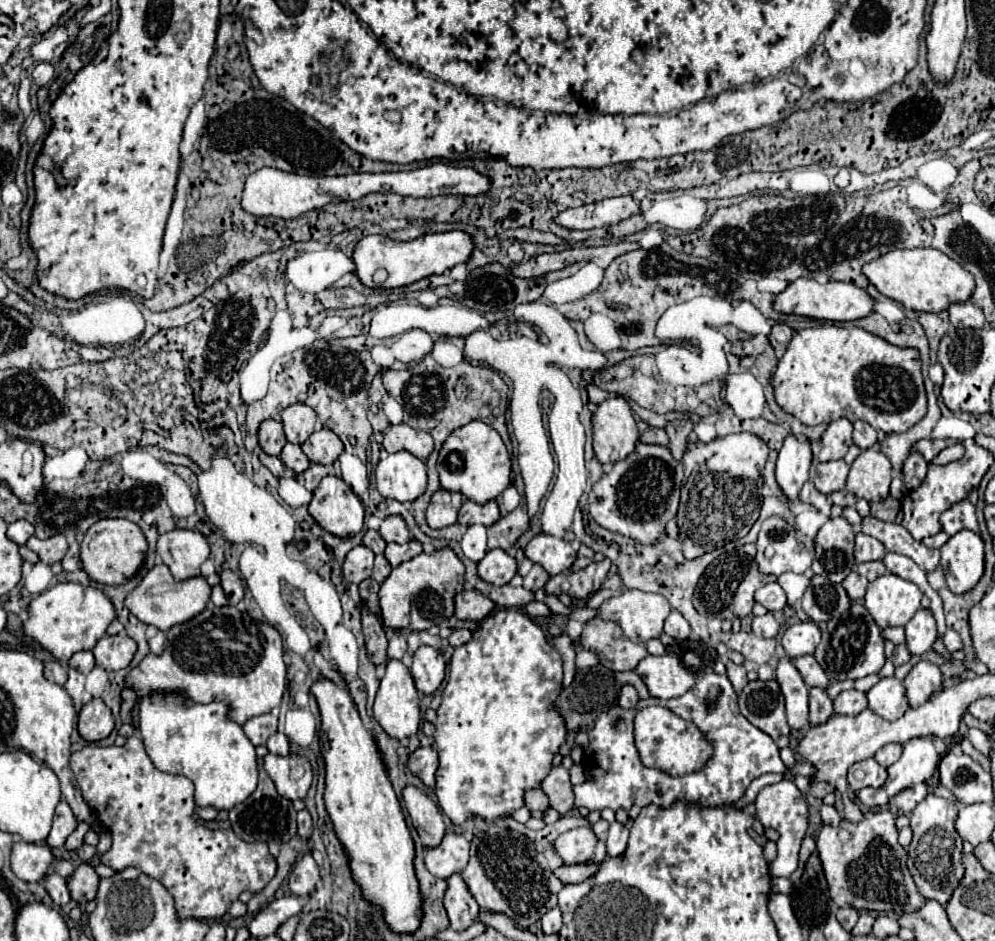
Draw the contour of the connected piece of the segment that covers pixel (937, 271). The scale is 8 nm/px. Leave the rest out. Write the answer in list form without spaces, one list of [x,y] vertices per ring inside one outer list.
[[[892,249],[890,253],[866,263],[862,273],[882,295],[914,311],[938,313],[948,309],[952,301],[968,301],[974,291],[972,275],[938,249]]]

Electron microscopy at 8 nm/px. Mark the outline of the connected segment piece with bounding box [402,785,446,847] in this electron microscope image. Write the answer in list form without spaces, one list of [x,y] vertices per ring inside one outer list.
[[[406,785],[402,791],[404,805],[410,813],[412,825],[420,835],[420,841],[426,847],[436,847],[446,833],[446,825],[442,821],[442,813],[436,803],[418,787]]]

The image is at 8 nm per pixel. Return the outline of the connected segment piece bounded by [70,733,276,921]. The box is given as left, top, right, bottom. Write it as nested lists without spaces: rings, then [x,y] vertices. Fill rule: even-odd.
[[[138,733],[128,737],[124,747],[102,747],[90,743],[82,751],[72,753],[70,769],[74,771],[84,799],[98,813],[98,819],[104,823],[104,827],[108,827],[112,833],[112,847],[100,855],[100,863],[114,871],[138,867],[142,873],[158,879],[172,893],[178,919],[220,919],[242,891],[258,893],[276,875],[276,859],[268,853],[268,845],[264,841],[248,843],[242,841],[232,829],[208,829],[194,821],[194,783],[182,775],[168,775],[158,771],[146,755]]]

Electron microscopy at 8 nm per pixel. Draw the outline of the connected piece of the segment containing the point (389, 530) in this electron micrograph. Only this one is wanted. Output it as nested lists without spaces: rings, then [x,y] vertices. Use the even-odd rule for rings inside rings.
[[[388,515],[382,521],[380,535],[384,537],[386,543],[406,543],[406,541],[410,541],[410,531],[408,531],[406,523],[402,521],[402,517],[398,517],[398,515]]]

